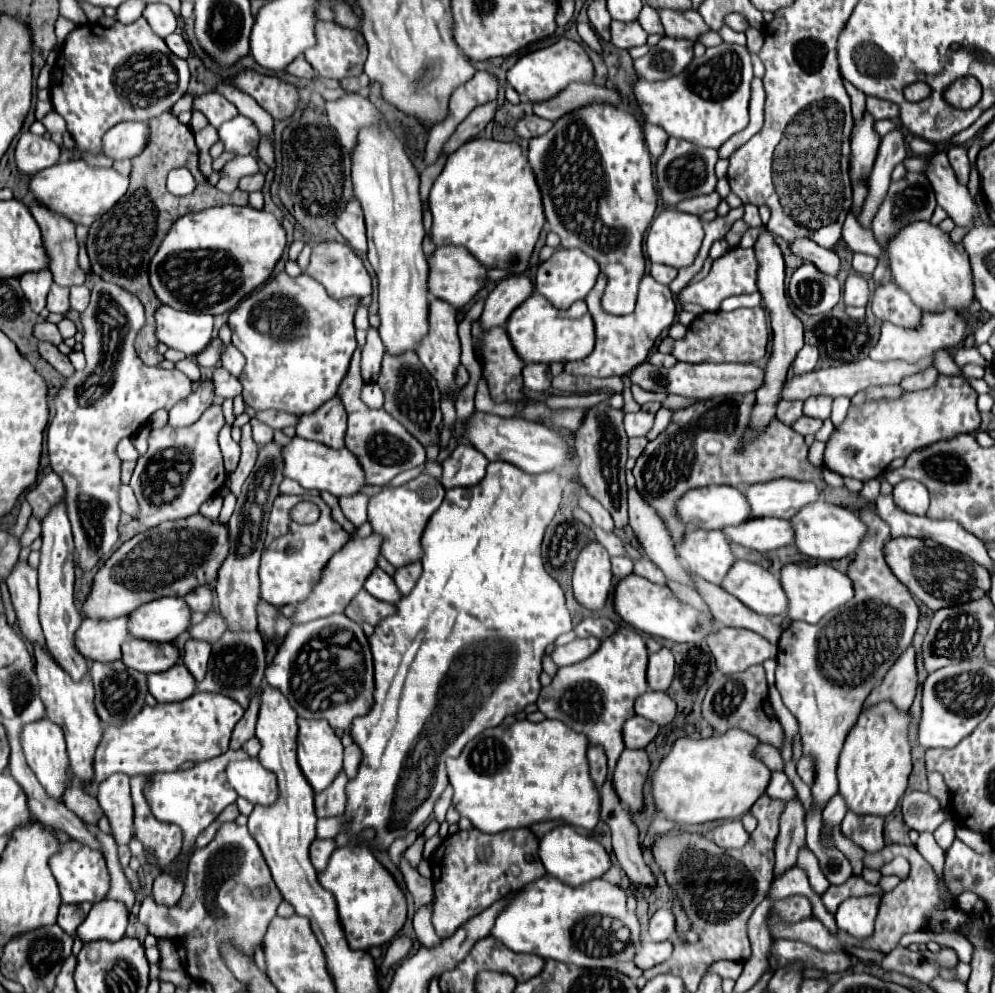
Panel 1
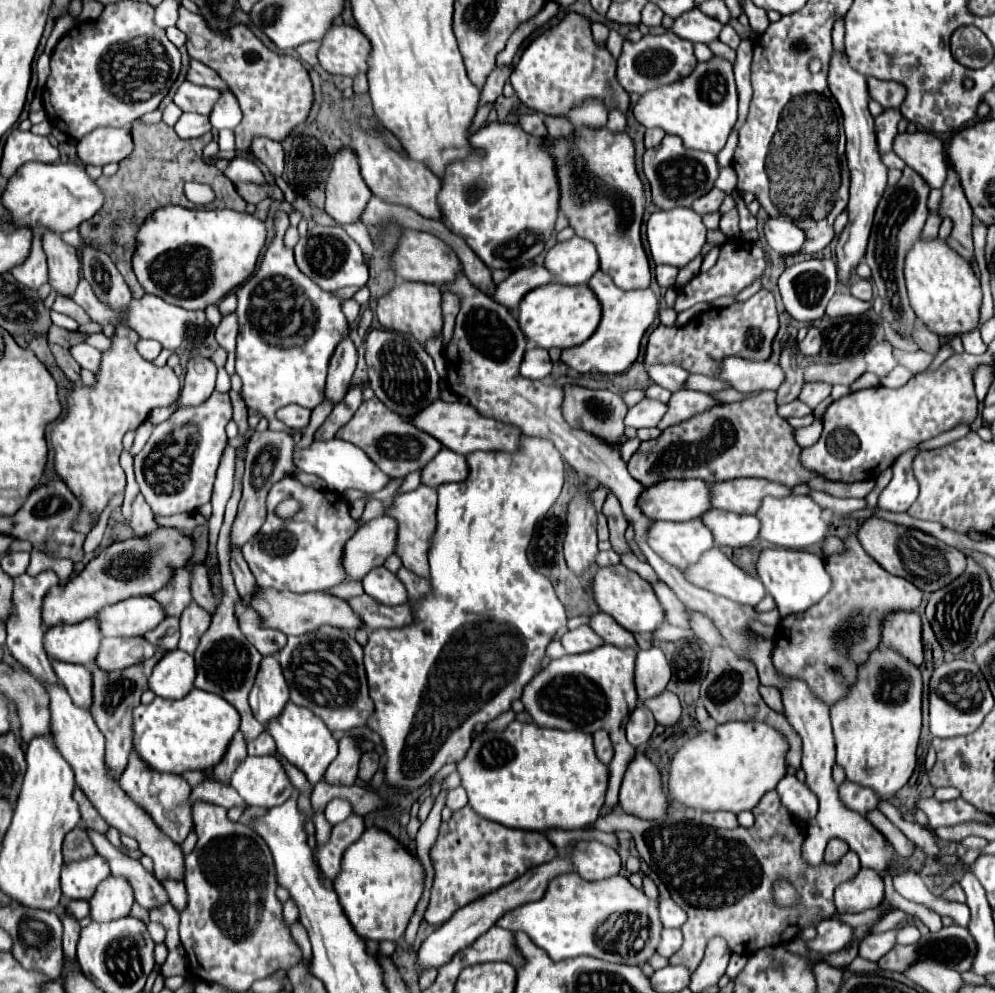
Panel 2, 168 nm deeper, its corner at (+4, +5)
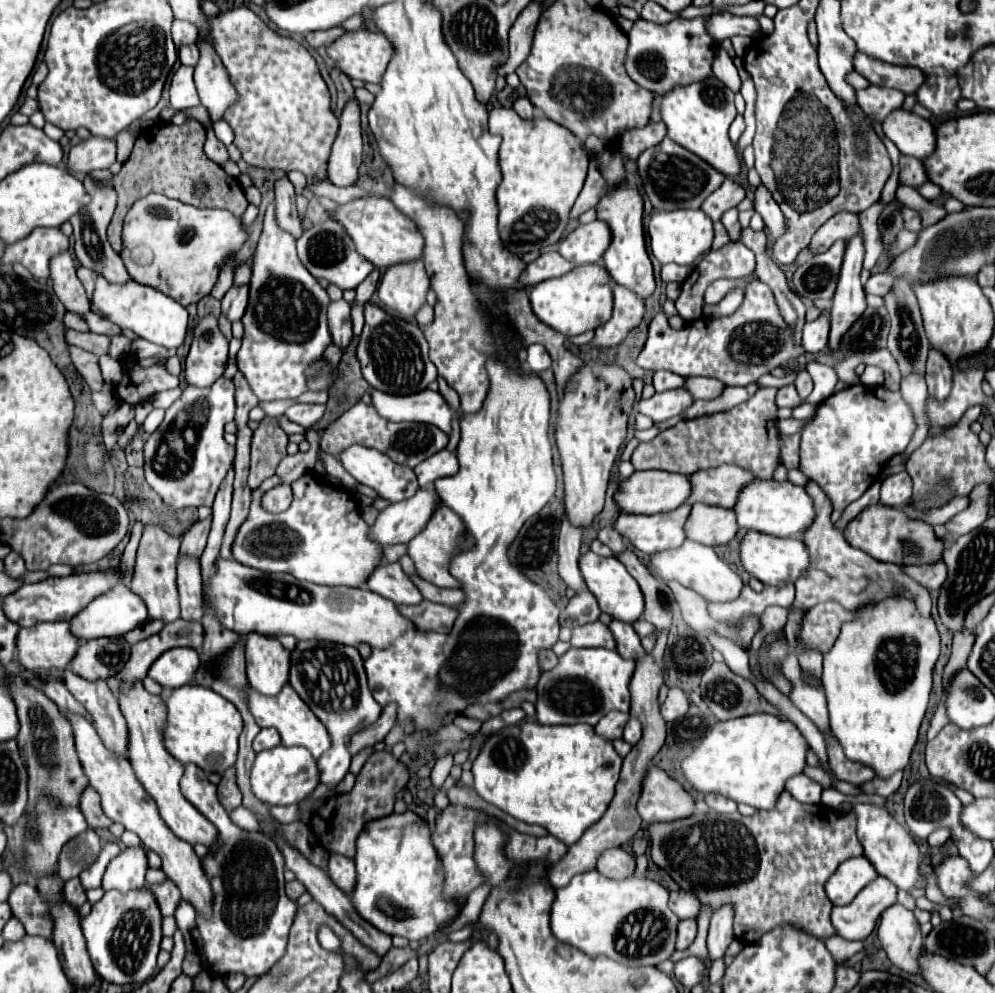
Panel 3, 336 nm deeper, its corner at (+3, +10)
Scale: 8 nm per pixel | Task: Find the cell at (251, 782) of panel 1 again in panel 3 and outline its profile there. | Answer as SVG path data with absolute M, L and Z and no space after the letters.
M284 745L260 751L250 771L252 793L266 805L292 805L304 801L318 787L316 761L302 747L286 749Z

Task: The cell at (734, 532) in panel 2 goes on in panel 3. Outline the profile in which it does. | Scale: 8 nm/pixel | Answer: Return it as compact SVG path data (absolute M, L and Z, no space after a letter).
M694 503L686 521L686 535L702 545L726 545L738 533L734 509L724 509L706 503Z

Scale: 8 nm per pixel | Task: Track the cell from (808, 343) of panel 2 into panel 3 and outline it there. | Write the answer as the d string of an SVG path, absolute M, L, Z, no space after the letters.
M820 315L816 321L804 325L804 337L802 347L806 353L818 353L828 345L828 331L830 331L830 319L828 315Z

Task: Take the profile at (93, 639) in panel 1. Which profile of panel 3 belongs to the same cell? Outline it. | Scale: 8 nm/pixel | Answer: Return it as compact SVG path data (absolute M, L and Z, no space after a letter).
M68 621L38 623L30 629L20 629L18 633L18 661L26 669L66 669L78 647L80 637L70 631Z

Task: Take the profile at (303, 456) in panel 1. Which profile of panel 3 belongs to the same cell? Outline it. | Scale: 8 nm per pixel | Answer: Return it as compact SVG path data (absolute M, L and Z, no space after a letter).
M350 445L350 447L342 449L342 453L338 453L338 461L358 483L372 487L374 491L378 491L380 497L388 499L390 503L408 499L418 491L418 481L416 481L414 471L406 465L398 465L398 463L390 461L384 453L378 453L376 449L370 449L364 445Z

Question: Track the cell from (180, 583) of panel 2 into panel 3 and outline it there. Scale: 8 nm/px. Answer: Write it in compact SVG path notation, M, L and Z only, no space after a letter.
M146 525L140 545L138 545L138 555L136 555L136 565L134 565L134 577L130 583L130 589L138 593L150 613L150 619L160 619L164 623L172 623L180 617L180 607L178 607L178 589L176 589L176 565L178 565L178 549L180 549L180 539L168 535L162 527L158 525Z

